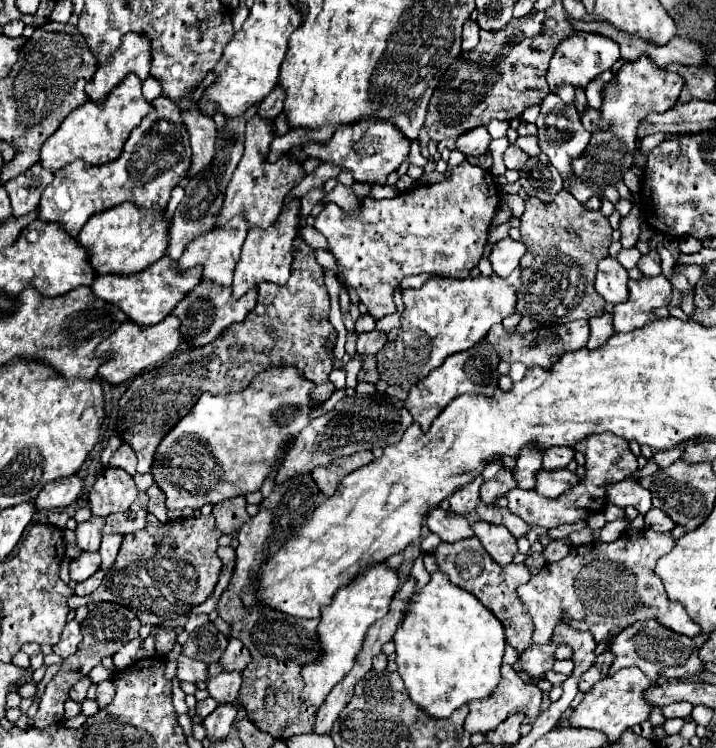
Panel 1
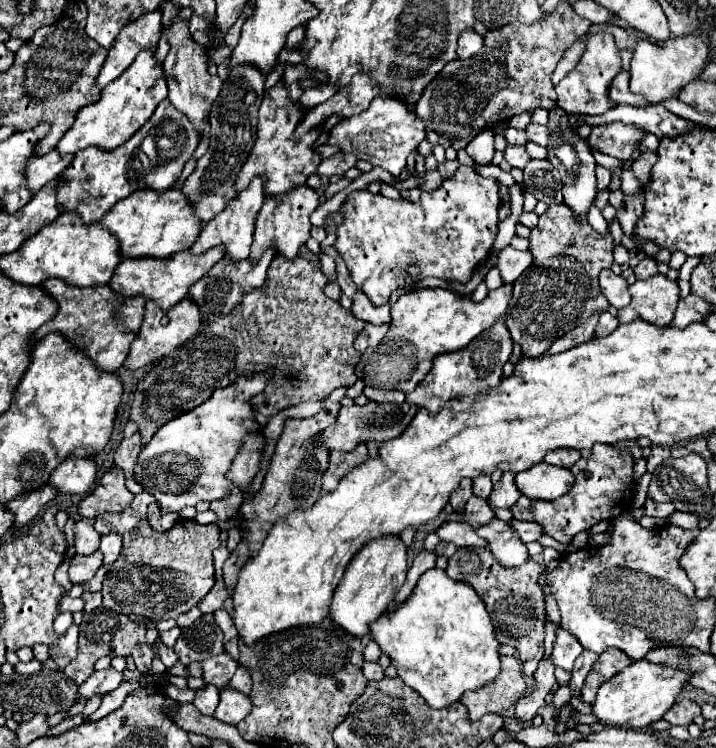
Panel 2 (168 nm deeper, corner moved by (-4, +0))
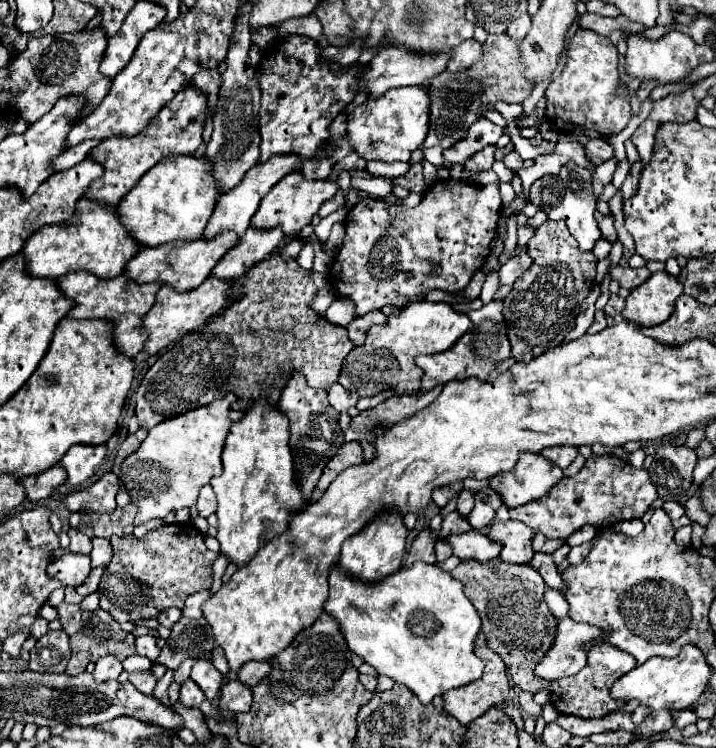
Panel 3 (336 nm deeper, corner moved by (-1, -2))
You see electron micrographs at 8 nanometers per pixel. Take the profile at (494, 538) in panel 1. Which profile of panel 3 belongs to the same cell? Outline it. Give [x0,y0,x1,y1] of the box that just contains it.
[487,520,533,564]

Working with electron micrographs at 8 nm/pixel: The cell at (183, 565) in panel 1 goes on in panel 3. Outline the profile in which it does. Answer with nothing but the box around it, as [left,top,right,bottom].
[99,524,217,620]

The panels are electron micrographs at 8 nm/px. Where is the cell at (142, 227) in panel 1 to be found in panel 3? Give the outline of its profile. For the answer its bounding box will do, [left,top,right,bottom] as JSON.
[117,156,217,246]

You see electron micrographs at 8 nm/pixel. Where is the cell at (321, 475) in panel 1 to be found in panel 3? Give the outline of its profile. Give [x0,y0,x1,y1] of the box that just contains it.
[317,442,363,490]

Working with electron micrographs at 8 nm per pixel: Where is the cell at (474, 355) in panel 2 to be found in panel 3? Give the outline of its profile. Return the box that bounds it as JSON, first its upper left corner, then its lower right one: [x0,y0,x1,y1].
[415,300,511,388]

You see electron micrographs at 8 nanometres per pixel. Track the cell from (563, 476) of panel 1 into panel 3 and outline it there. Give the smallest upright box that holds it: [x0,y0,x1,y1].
[491,454,563,508]

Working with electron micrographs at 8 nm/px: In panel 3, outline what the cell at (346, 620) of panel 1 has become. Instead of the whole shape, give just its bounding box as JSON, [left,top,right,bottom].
[337,512,407,584]

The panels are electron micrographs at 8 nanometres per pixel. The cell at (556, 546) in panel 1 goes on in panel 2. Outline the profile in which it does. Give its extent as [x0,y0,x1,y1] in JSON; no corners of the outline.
[510,444,634,544]

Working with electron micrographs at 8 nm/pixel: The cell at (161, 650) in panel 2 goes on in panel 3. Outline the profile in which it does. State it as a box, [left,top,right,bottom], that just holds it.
[135,636,161,662]

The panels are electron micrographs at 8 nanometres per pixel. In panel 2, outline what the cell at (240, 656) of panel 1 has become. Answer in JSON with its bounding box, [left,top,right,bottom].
[202,652,238,688]

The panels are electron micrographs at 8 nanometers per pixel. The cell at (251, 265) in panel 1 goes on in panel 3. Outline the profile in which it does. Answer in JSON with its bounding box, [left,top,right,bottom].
[251,172,339,236]

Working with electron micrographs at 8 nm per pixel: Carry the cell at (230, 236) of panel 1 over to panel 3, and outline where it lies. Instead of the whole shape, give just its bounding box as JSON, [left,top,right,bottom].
[203,156,297,240]

